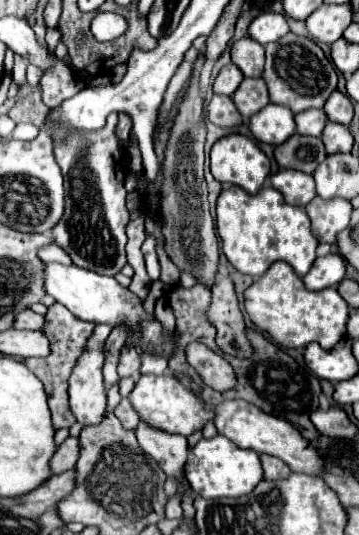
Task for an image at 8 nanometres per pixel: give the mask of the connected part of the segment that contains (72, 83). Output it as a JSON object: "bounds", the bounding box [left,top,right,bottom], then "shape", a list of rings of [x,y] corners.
{"bounds":[40,59,84,108],"shape":[[[57,59],[54,66],[48,70],[48,74],[42,76],[40,88],[44,104],[48,108],[56,108],[66,98],[72,98],[78,90],[82,90],[84,82],[78,76],[74,76],[74,72],[70,72],[66,64]]]}

